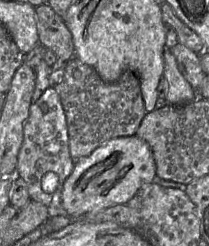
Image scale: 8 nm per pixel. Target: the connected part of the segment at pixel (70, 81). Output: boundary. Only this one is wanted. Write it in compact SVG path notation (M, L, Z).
M73 57L66 63L63 78L54 89L65 112L69 151L74 161L89 156L111 139L136 135L147 113L140 78L134 71L125 71L116 81L106 83L93 67Z

